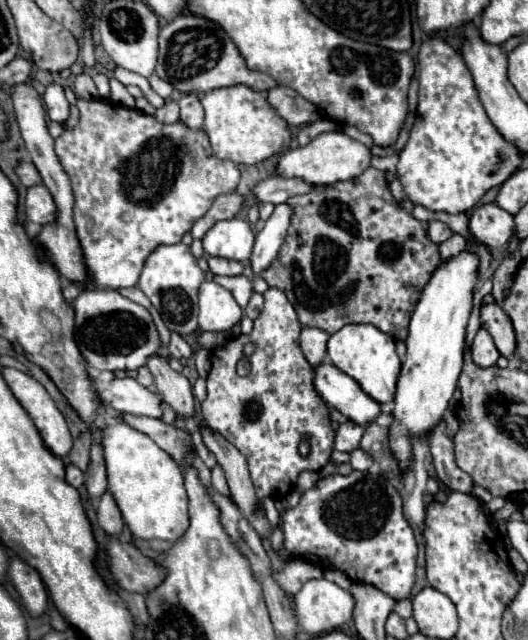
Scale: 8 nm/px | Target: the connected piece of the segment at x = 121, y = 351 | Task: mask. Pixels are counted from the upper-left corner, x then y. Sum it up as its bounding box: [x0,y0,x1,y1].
[71,289,161,371]

